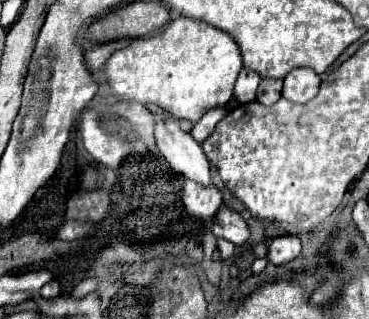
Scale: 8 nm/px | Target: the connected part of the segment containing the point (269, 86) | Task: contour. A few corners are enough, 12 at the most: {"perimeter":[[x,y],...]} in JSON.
{"perimeter":[[261,79],[257,99],[273,105],[281,97],[281,79]]}

